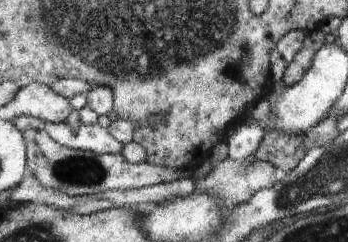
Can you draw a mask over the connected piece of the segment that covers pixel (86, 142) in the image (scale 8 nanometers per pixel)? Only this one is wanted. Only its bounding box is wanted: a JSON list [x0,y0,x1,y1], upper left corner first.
[44,122,125,154]

